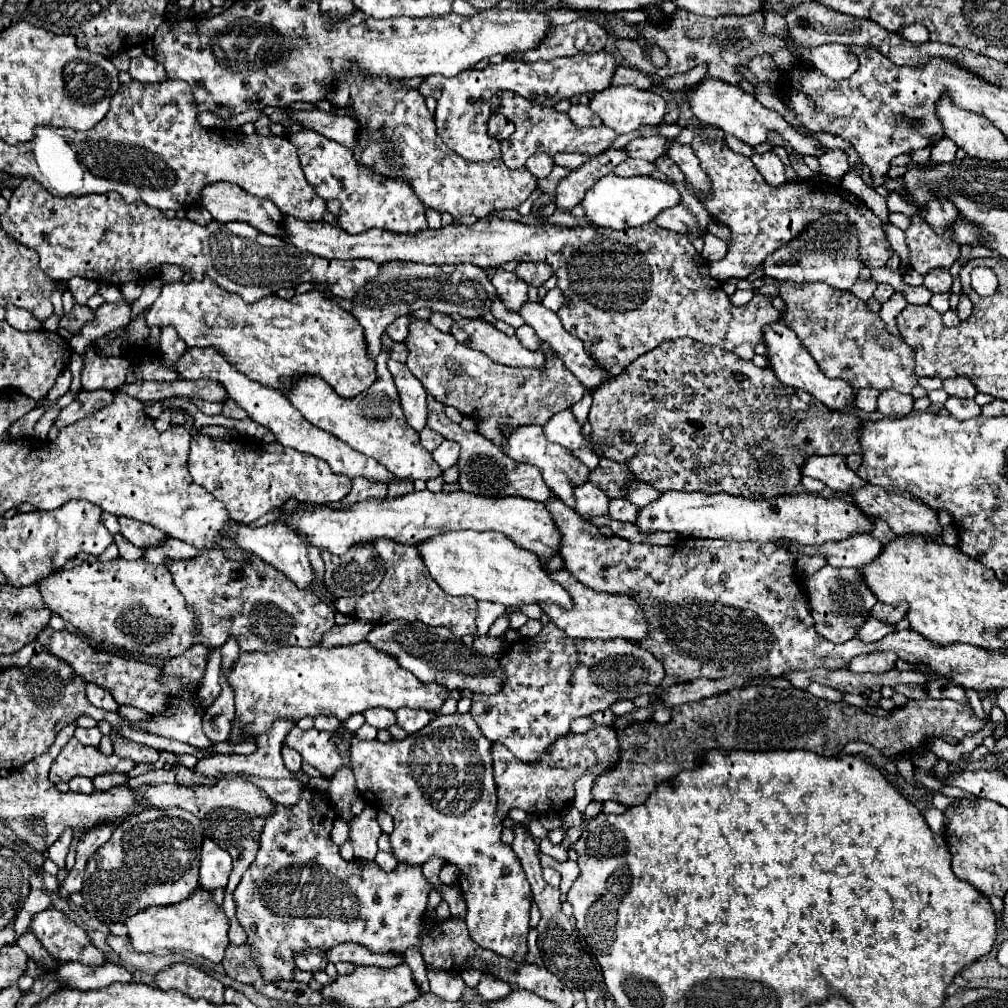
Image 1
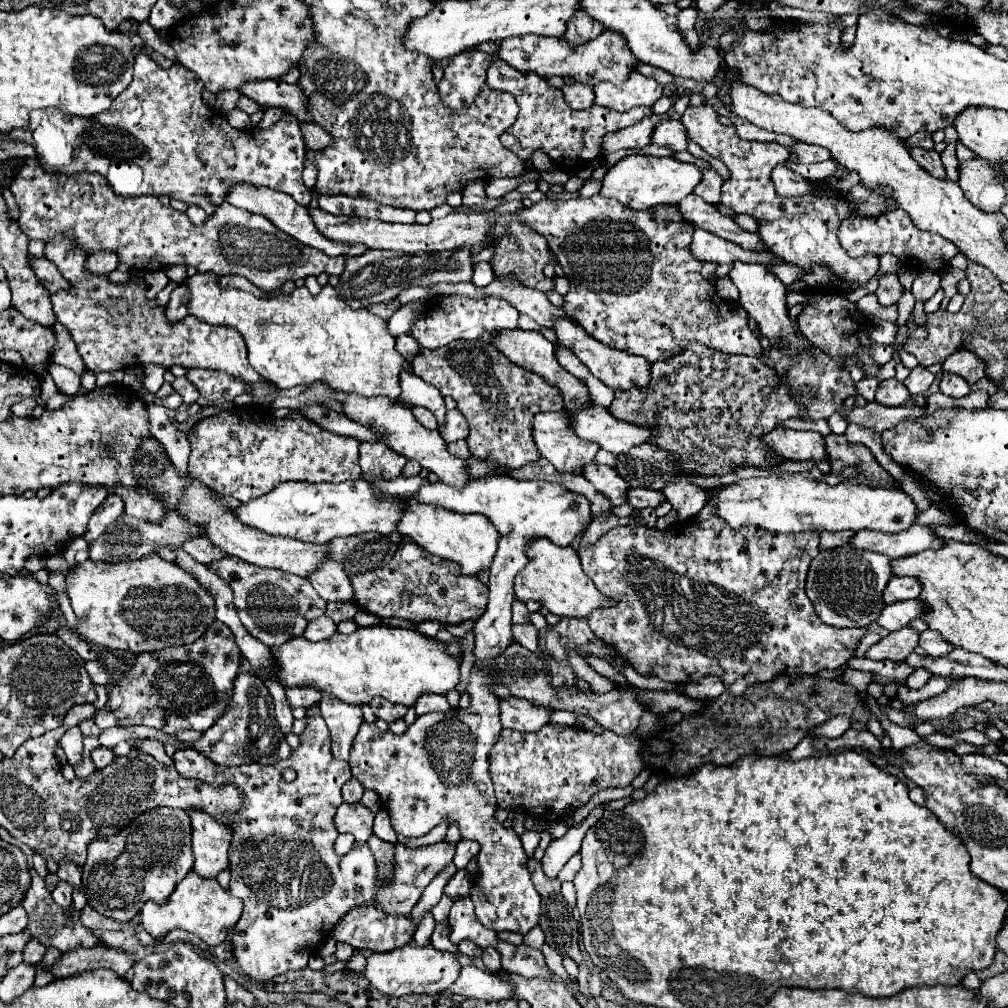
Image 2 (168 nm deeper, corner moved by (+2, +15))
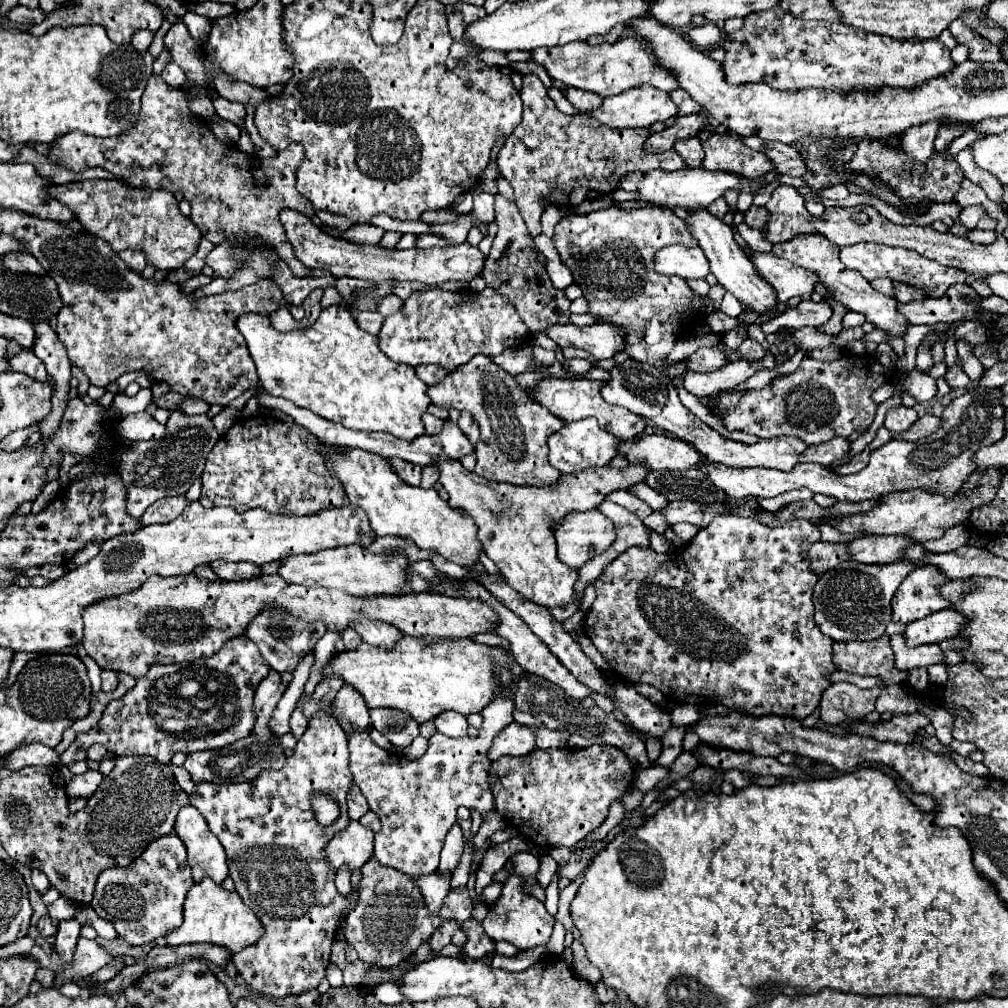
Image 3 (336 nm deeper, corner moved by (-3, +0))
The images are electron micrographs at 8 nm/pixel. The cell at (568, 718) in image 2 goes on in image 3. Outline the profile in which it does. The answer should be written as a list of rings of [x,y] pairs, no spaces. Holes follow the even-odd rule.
[[[535,729],[537,735],[537,745],[535,749],[545,749],[545,747],[559,747],[559,743],[567,743],[570,733],[567,731],[551,731],[551,729]]]

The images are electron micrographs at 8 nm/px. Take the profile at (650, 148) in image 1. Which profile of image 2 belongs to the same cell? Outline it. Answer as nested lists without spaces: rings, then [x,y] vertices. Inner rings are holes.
[[[668,120],[662,122],[654,128],[654,136],[652,136],[652,144],[658,146],[668,146],[672,150],[686,150],[688,148],[688,138],[686,138],[686,128],[680,120]]]

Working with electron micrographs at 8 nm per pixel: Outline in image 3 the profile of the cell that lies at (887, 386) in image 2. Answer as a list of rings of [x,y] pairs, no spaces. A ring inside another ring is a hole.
[[[899,405],[899,407],[893,407],[893,409],[887,411],[885,427],[887,427],[891,433],[899,433],[899,431],[911,427],[917,419],[919,419],[919,415],[917,415],[917,411],[915,411],[913,407]]]

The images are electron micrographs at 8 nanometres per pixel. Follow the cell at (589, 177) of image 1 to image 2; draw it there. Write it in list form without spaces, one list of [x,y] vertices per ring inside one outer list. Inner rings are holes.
[[[652,114],[652,116],[640,120],[634,126],[610,132],[610,134],[604,136],[602,150],[604,152],[616,152],[616,150],[622,150],[622,148],[644,148],[652,142],[654,126],[660,124],[662,120],[668,120],[668,118],[670,118],[668,114],[660,114],[660,116]]]

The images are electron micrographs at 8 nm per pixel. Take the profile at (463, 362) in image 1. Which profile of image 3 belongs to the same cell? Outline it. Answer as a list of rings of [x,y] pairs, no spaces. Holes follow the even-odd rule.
[[[475,355],[469,363],[447,373],[439,383],[427,387],[427,395],[437,407],[467,411],[475,417],[481,439],[475,447],[477,467],[475,473],[489,481],[511,485],[547,487],[559,479],[547,461],[547,437],[563,427],[555,415],[545,407],[539,407],[531,395],[521,389],[513,375],[495,365],[485,355]]]

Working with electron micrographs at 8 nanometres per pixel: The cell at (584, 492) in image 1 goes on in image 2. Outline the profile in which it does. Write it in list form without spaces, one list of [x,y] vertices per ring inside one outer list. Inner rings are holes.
[[[592,462],[584,468],[584,478],[590,480],[598,488],[598,492],[606,494],[614,506],[620,506],[626,502],[626,488],[630,488],[630,486],[612,468]]]

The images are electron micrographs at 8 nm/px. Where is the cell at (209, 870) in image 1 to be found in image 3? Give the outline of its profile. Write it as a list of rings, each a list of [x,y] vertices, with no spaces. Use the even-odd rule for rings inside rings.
[[[191,805],[183,807],[177,815],[175,833],[187,847],[187,859],[193,869],[193,881],[211,877],[221,883],[227,877],[227,859],[221,841],[211,833],[205,817]]]

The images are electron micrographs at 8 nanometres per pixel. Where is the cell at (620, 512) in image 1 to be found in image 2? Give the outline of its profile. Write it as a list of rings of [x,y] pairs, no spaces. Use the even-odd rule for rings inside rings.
[[[632,488],[628,490],[628,504],[632,504],[636,510],[640,508],[658,508],[658,504],[662,504],[662,500],[666,500],[666,496],[662,492],[656,492],[652,488]]]

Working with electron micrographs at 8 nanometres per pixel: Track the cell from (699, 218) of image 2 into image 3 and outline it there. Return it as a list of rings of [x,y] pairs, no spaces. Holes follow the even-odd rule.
[[[749,249],[747,255],[755,263],[757,271],[779,291],[779,303],[785,303],[791,297],[807,297],[815,291],[817,279],[813,271],[795,267],[787,259],[779,259],[773,253]]]

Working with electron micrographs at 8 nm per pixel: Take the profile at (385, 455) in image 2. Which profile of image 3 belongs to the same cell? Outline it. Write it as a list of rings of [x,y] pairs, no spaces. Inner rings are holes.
[[[391,459],[389,461],[393,471],[409,485],[419,485],[421,481],[421,467],[415,465],[415,463],[409,463],[409,461],[403,461],[403,459]]]

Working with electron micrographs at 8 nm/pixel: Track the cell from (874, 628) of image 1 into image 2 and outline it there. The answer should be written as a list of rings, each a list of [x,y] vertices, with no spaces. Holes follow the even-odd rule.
[[[906,600],[906,602],[898,602],[898,604],[886,606],[882,610],[878,622],[888,632],[894,632],[898,628],[908,626],[912,620],[920,618],[922,612],[924,612],[924,604],[920,600]]]

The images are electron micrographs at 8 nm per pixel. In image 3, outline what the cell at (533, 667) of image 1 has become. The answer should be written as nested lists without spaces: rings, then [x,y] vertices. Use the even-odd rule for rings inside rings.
[[[511,723],[495,737],[495,747],[491,747],[491,759],[499,759],[503,755],[525,755],[535,749],[535,731],[531,727]]]

